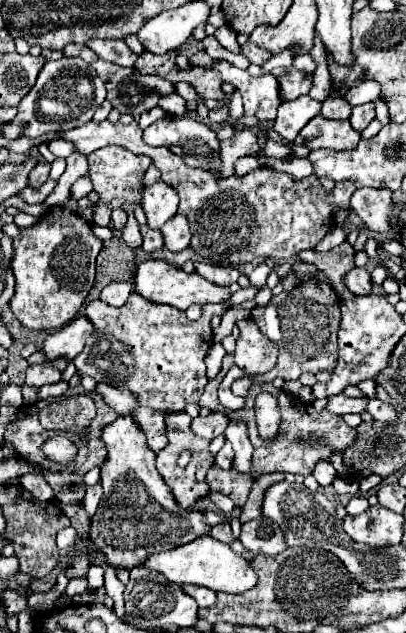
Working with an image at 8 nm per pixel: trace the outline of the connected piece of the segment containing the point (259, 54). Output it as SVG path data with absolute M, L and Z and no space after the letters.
M247 42L245 46L241 46L241 54L247 56L249 62L251 62L251 64L257 64L257 66L265 64L265 62L271 58L271 54L265 54L265 50L253 46L253 42Z

